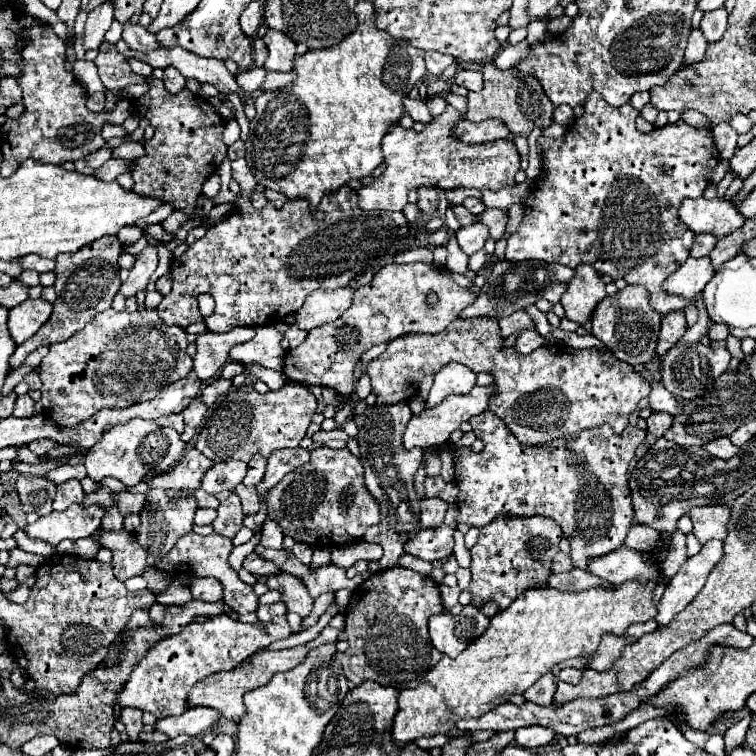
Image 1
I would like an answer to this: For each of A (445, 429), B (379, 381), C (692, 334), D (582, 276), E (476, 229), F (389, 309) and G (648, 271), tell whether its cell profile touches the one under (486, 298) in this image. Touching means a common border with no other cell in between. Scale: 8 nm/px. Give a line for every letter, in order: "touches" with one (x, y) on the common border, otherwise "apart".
A: apart
B: touches (479, 318)
C: apart
D: touches (567, 286)
E: apart
F: touches (466, 307)
G: touches (539, 260)

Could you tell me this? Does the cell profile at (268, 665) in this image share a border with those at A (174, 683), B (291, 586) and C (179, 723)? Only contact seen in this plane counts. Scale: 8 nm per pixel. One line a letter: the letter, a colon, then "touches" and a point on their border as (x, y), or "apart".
A: touches (217, 672)
B: apart
C: touches (207, 707)

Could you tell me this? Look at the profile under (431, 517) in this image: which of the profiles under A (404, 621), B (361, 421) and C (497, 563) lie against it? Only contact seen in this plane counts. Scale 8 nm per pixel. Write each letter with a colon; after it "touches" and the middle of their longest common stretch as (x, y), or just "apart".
A: apart
B: touches (419, 513)
C: apart

